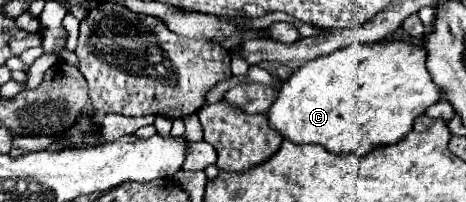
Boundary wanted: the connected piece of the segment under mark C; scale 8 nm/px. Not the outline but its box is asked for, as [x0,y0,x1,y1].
[268,40,442,156]

